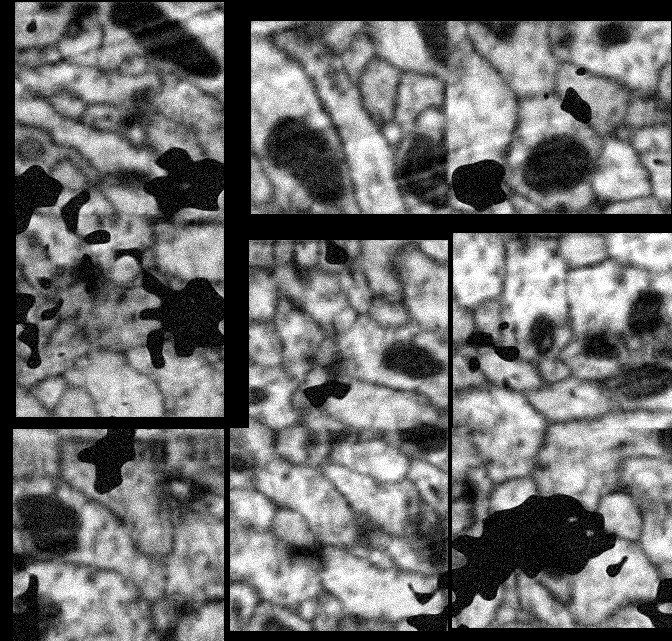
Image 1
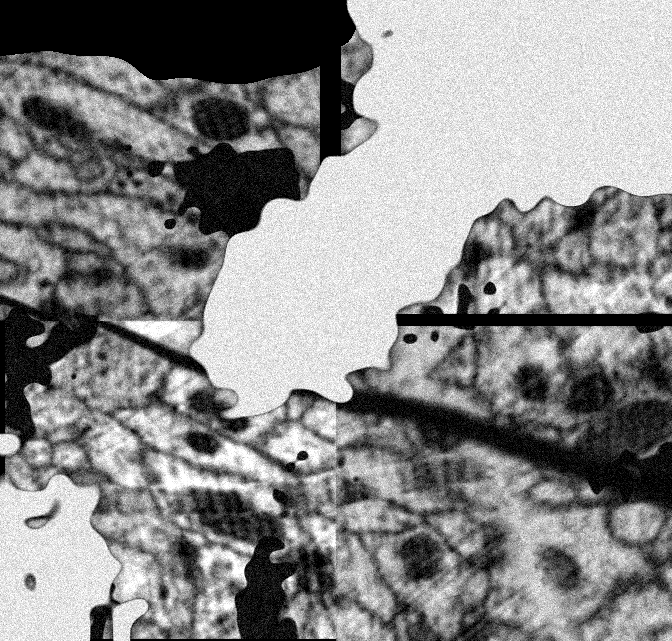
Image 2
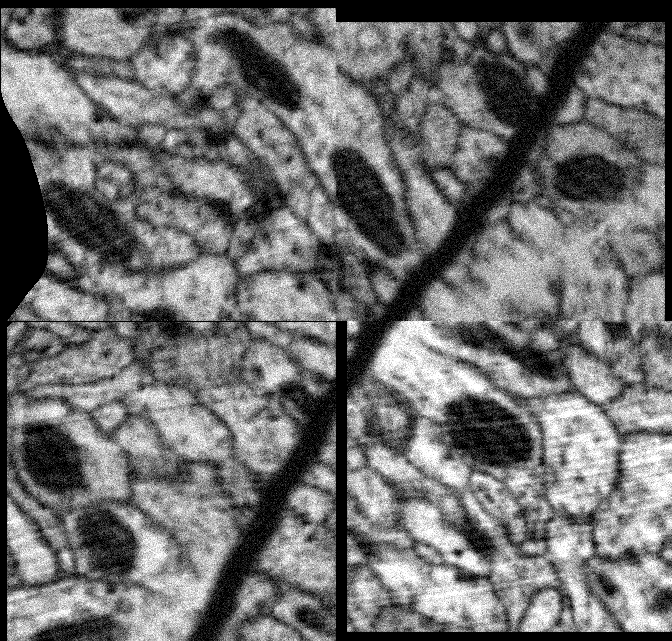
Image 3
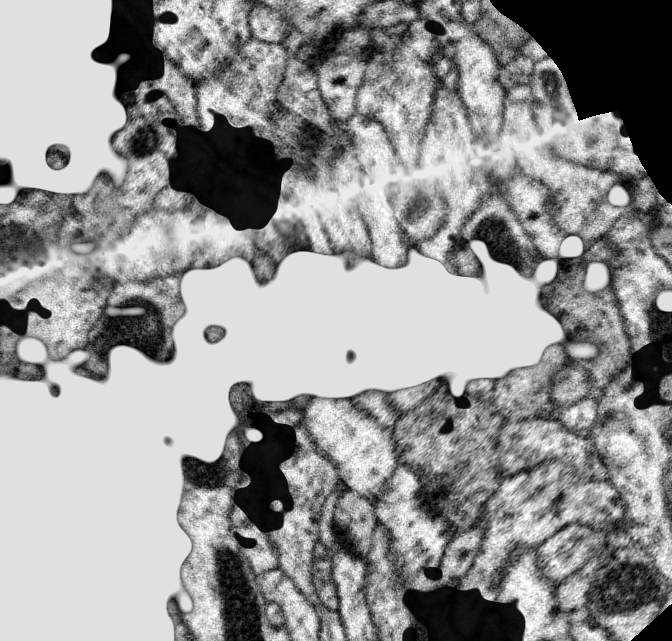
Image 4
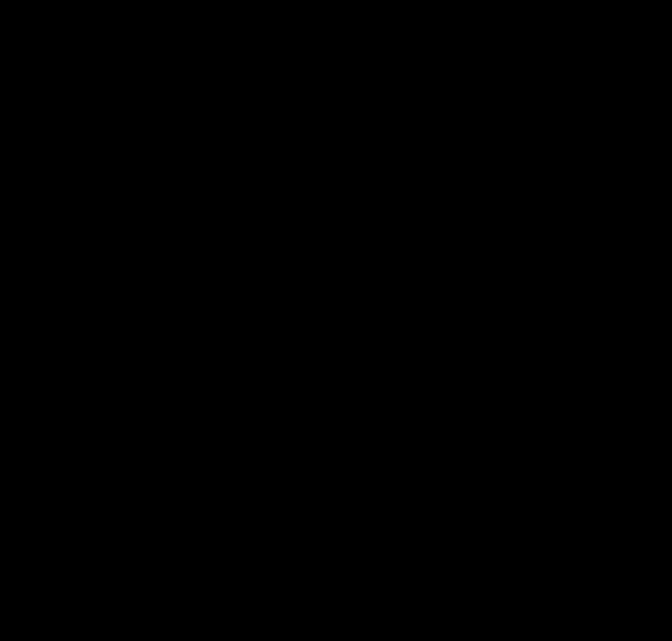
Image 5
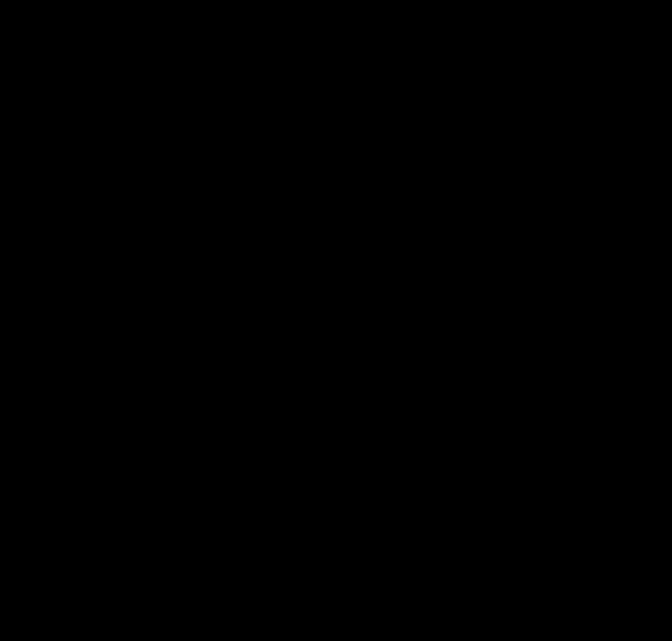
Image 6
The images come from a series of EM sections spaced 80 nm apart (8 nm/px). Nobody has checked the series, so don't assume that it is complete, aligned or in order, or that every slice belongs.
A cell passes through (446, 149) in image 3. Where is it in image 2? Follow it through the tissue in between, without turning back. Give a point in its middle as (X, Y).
(302, 144)

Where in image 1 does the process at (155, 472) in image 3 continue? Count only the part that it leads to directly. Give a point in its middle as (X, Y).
(77, 409)

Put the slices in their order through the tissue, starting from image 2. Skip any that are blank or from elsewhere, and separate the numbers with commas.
2, 4, 1, 3

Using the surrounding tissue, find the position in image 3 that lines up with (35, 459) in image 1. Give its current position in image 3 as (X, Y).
(93, 468)

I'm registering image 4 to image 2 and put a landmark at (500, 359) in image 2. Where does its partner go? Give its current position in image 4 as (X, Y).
(145, 176)

